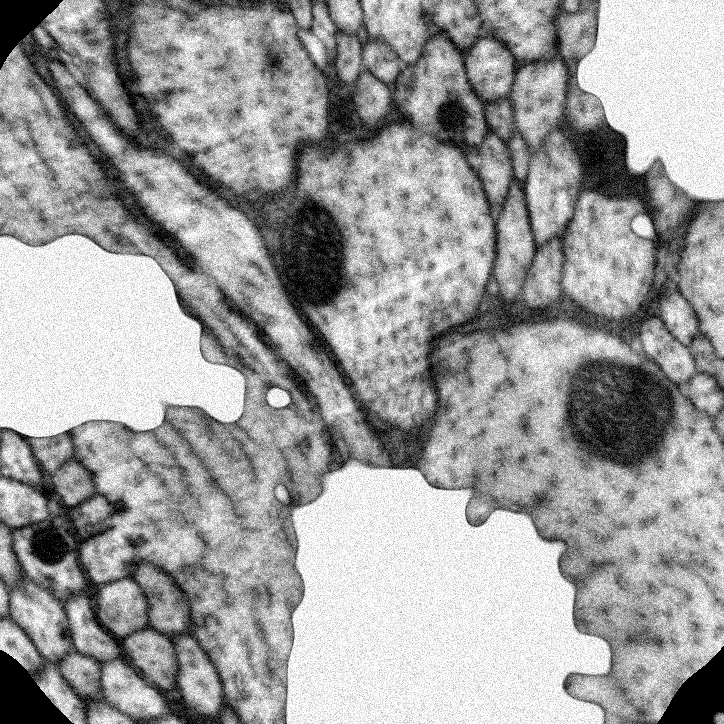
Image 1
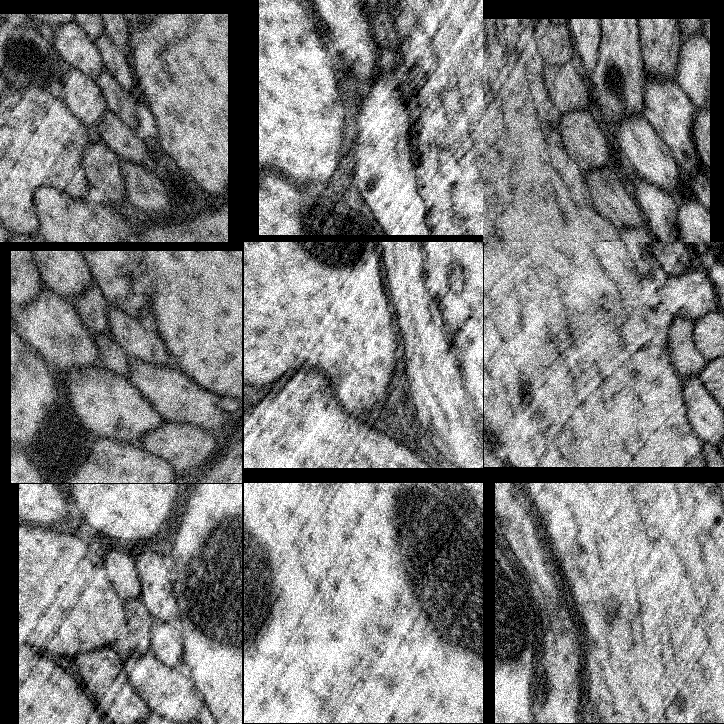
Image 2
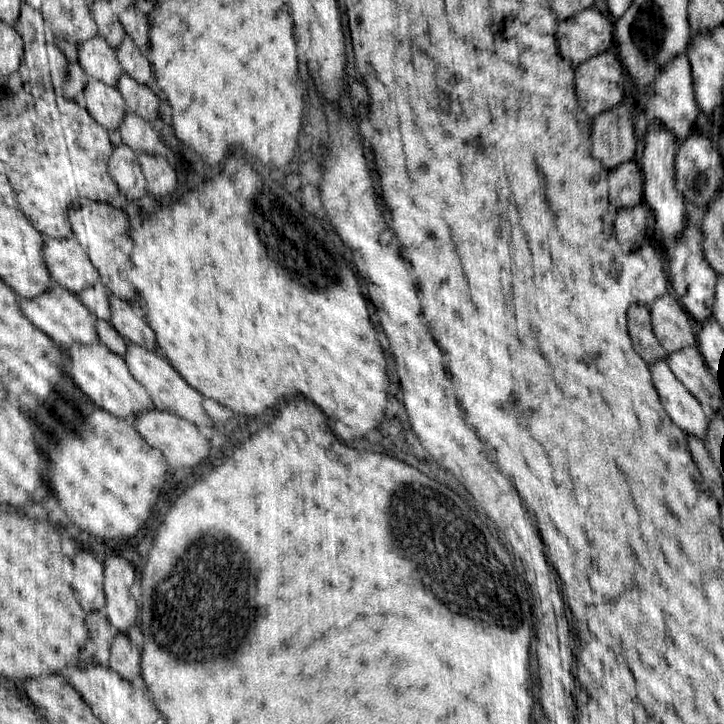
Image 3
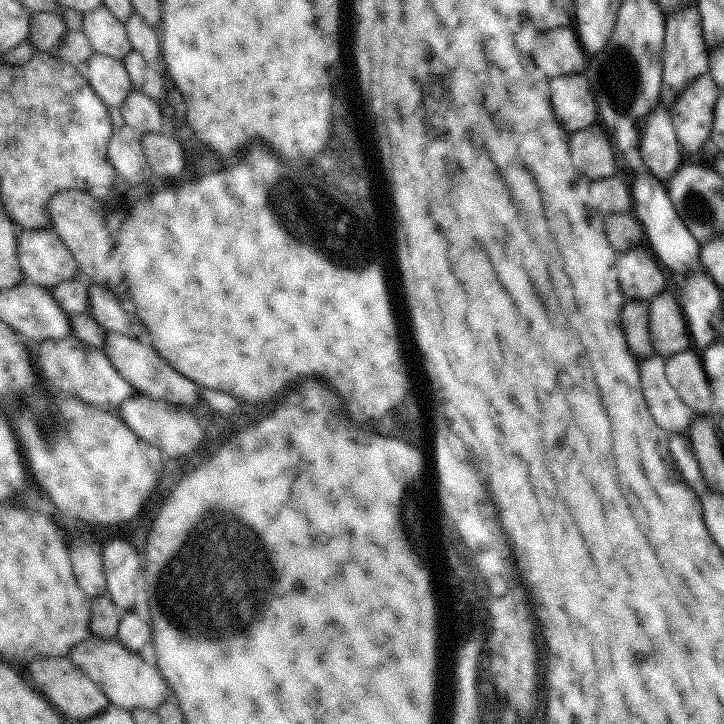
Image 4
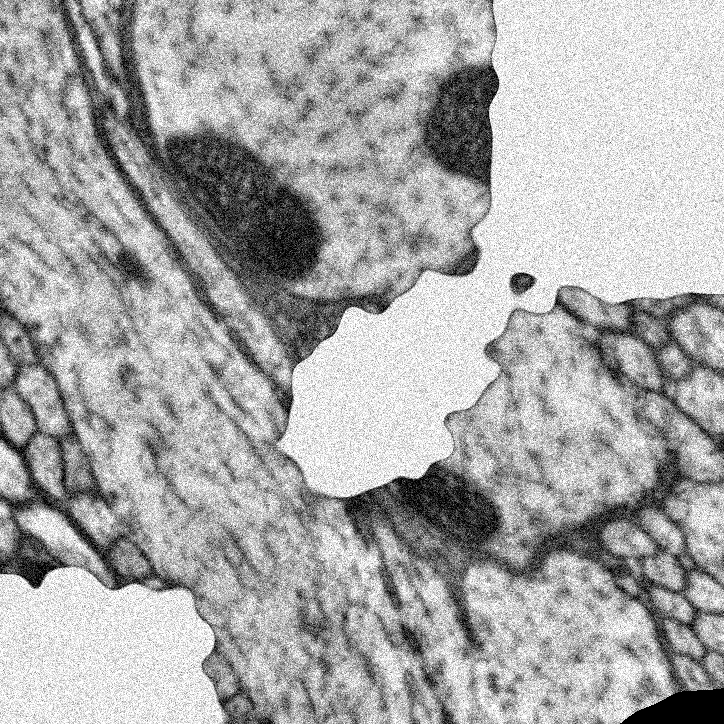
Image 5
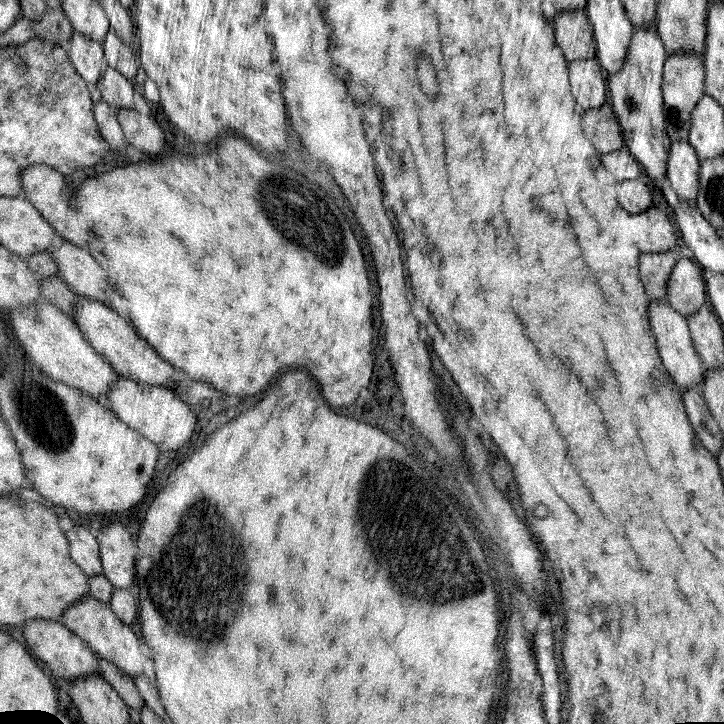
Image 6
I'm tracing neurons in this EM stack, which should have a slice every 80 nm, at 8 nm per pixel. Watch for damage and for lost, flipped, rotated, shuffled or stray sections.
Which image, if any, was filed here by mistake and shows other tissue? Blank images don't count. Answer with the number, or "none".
none

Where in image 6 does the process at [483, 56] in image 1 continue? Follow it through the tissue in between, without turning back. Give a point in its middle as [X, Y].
[16, 224]

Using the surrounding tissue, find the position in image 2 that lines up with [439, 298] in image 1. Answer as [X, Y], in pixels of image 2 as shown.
[285, 354]

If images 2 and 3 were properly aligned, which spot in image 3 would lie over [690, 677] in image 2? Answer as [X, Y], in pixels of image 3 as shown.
[679, 689]

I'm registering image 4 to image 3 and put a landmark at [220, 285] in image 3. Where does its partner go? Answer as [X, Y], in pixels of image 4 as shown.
[238, 275]

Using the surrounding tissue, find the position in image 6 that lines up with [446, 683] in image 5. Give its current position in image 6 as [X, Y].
[319, 42]

